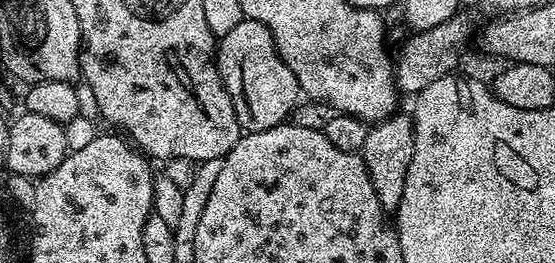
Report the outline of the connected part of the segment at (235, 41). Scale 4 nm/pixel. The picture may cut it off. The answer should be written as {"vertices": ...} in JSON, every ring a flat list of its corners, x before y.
{"vertices":[[244,18,237,28,225,32,225,36,217,42,215,63,233,100,233,112,237,112,240,131,261,132,265,128,279,126,292,117,291,109,295,101,301,98,297,76,293,76,281,60,279,49,265,24]]}

